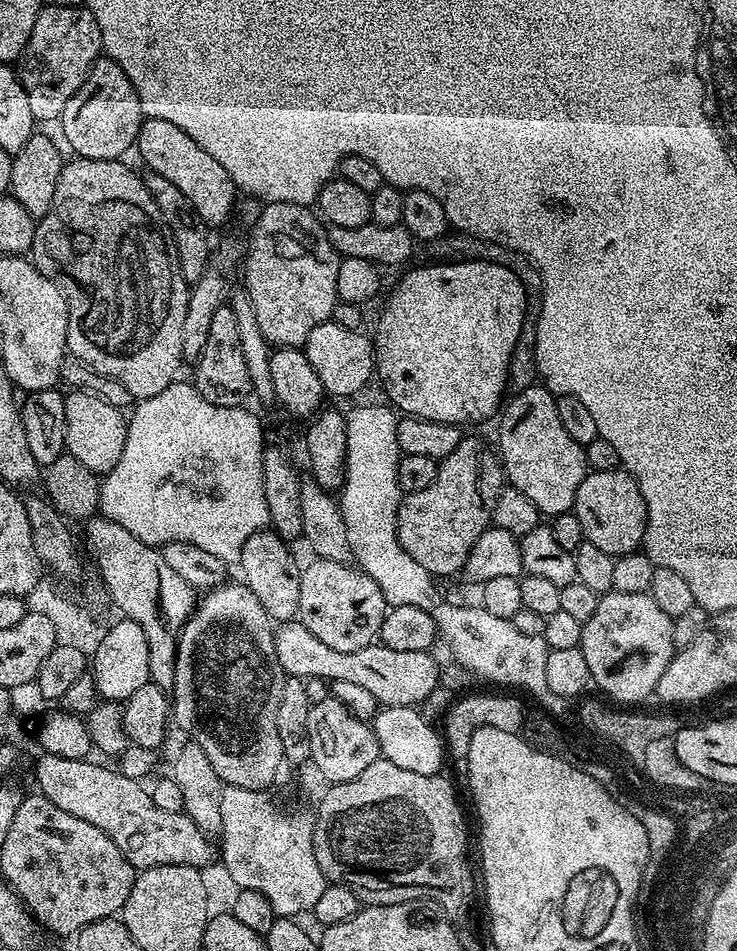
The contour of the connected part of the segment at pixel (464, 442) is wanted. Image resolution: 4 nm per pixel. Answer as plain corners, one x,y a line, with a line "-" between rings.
465,435
439,465
434,482
430,482
426,490
407,493
396,511
398,542
402,542
402,550
433,578
452,576
463,569
474,542
478,542
492,524
496,500
506,487
499,455
493,449
491,452
476,436

